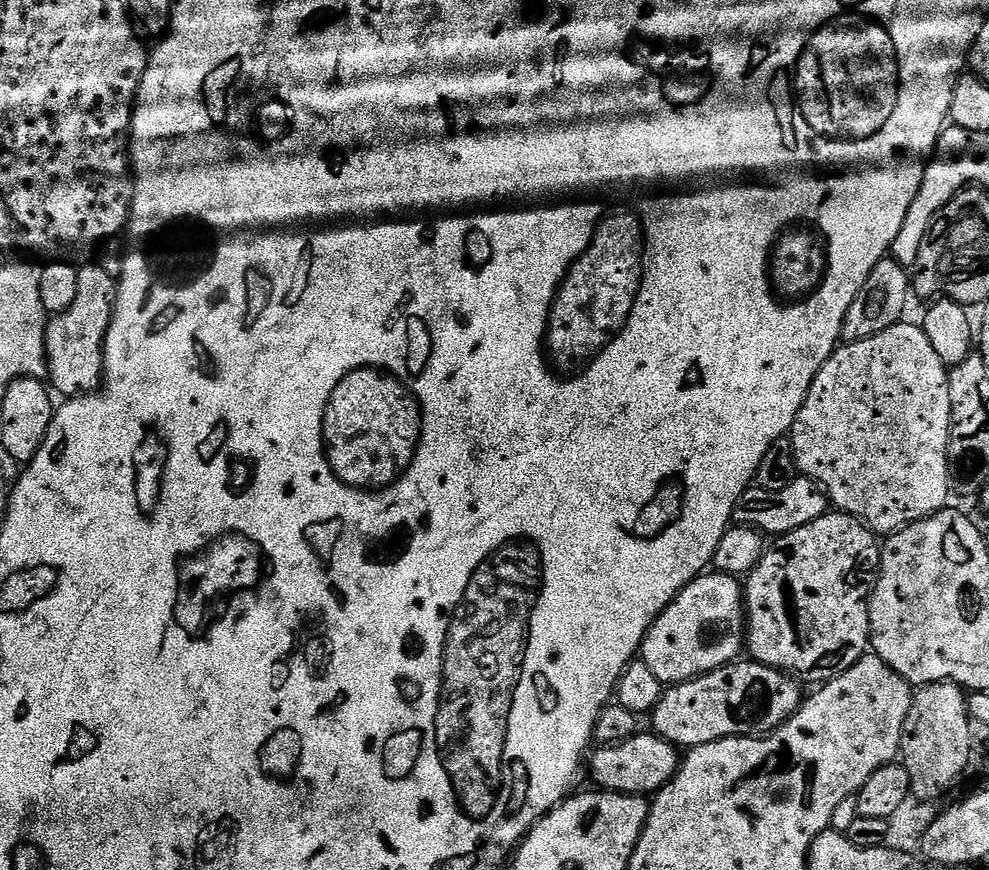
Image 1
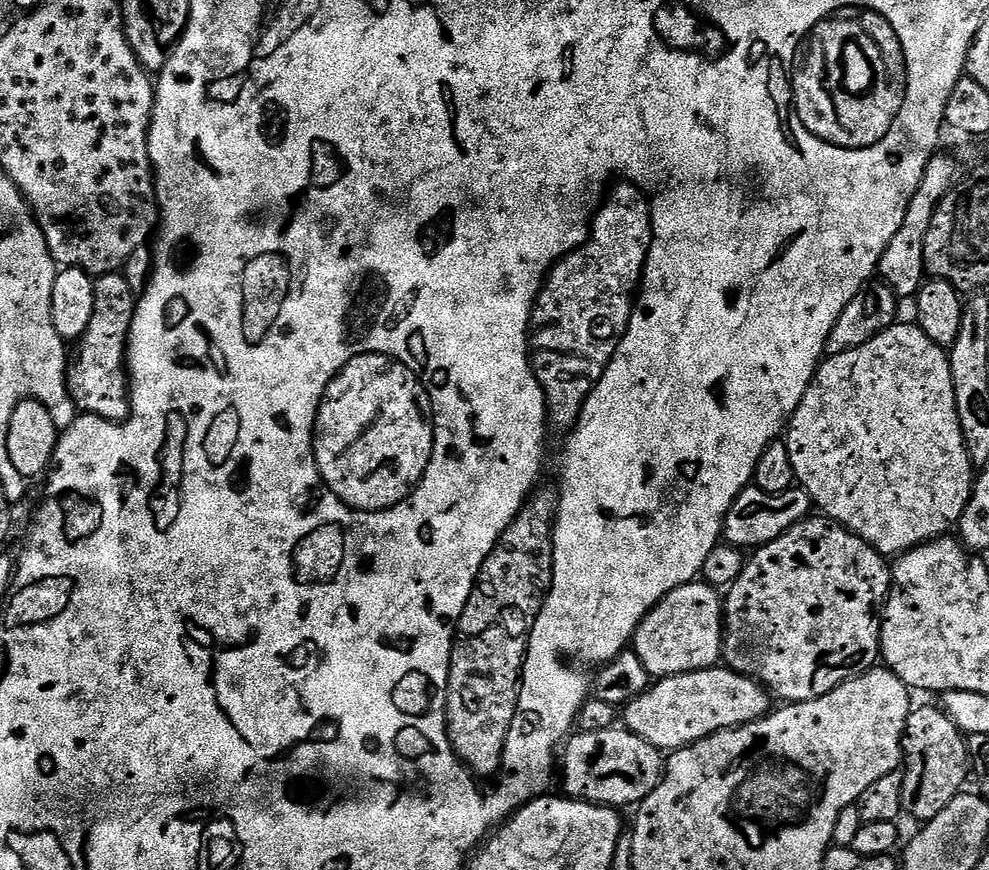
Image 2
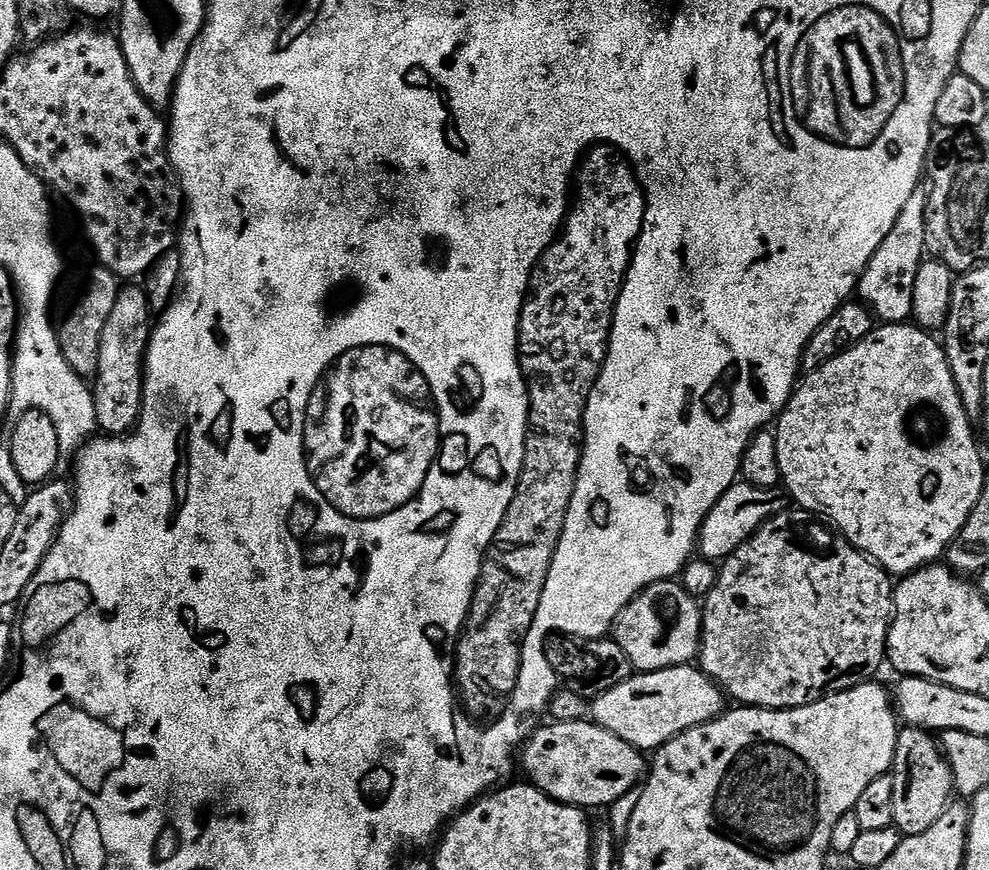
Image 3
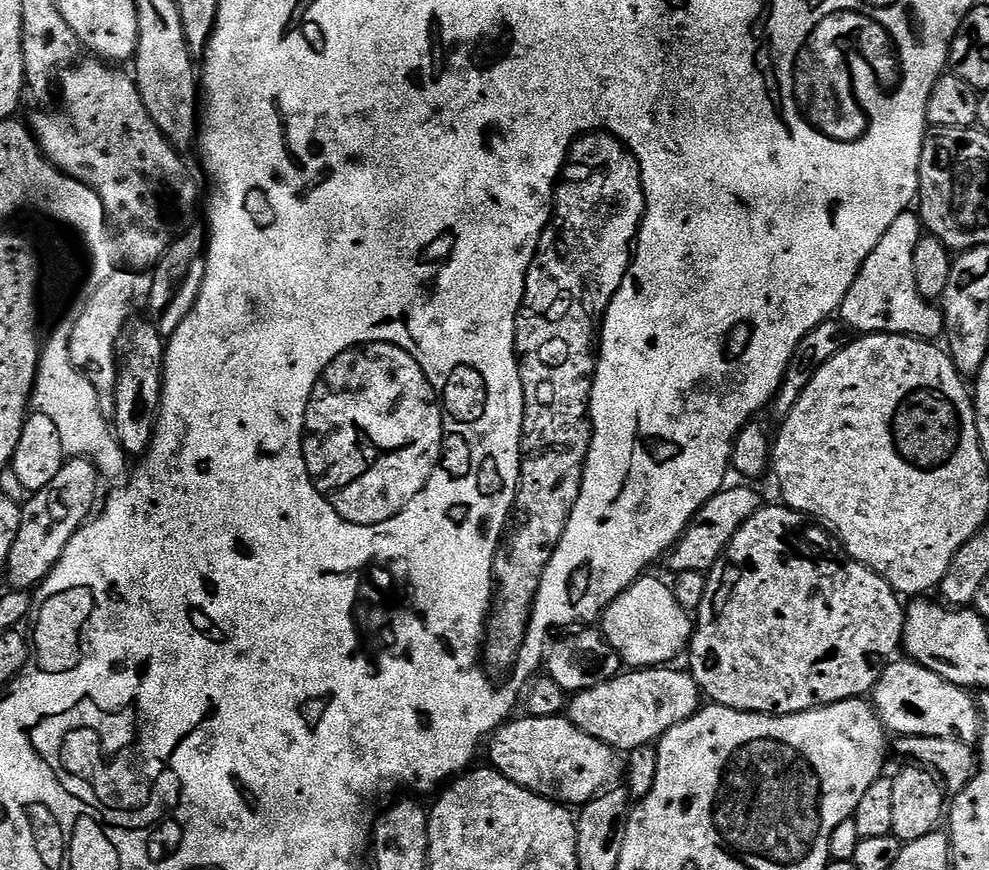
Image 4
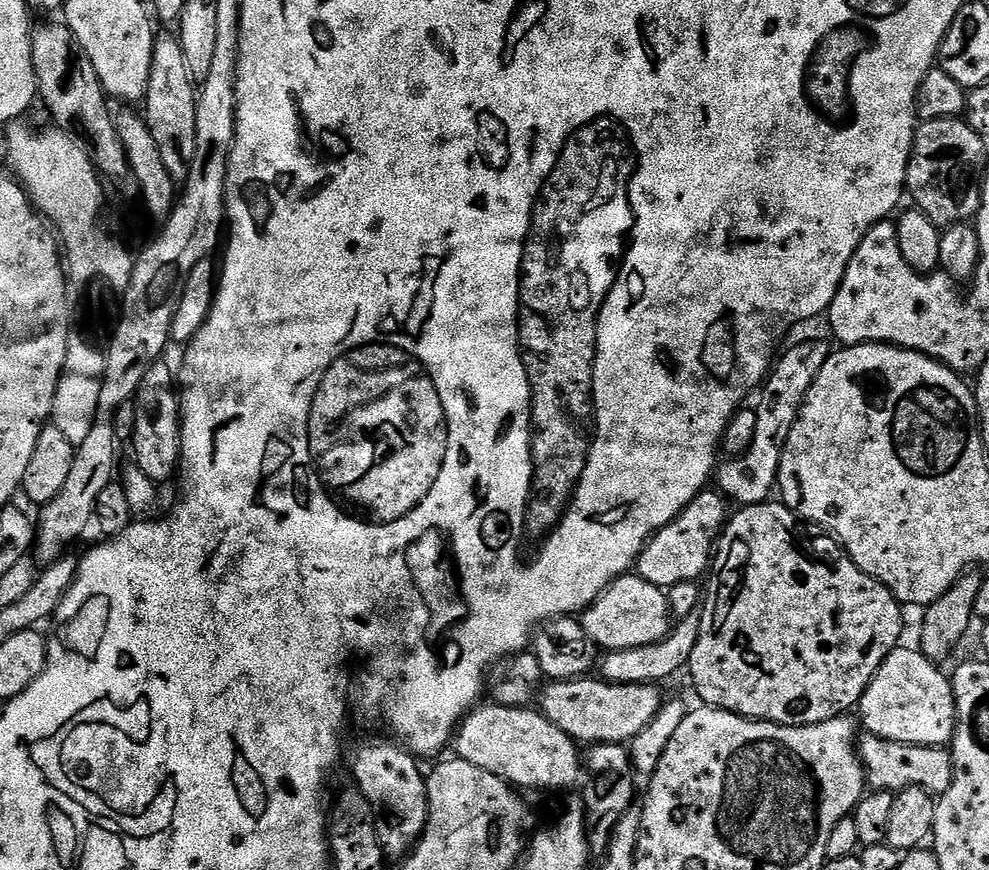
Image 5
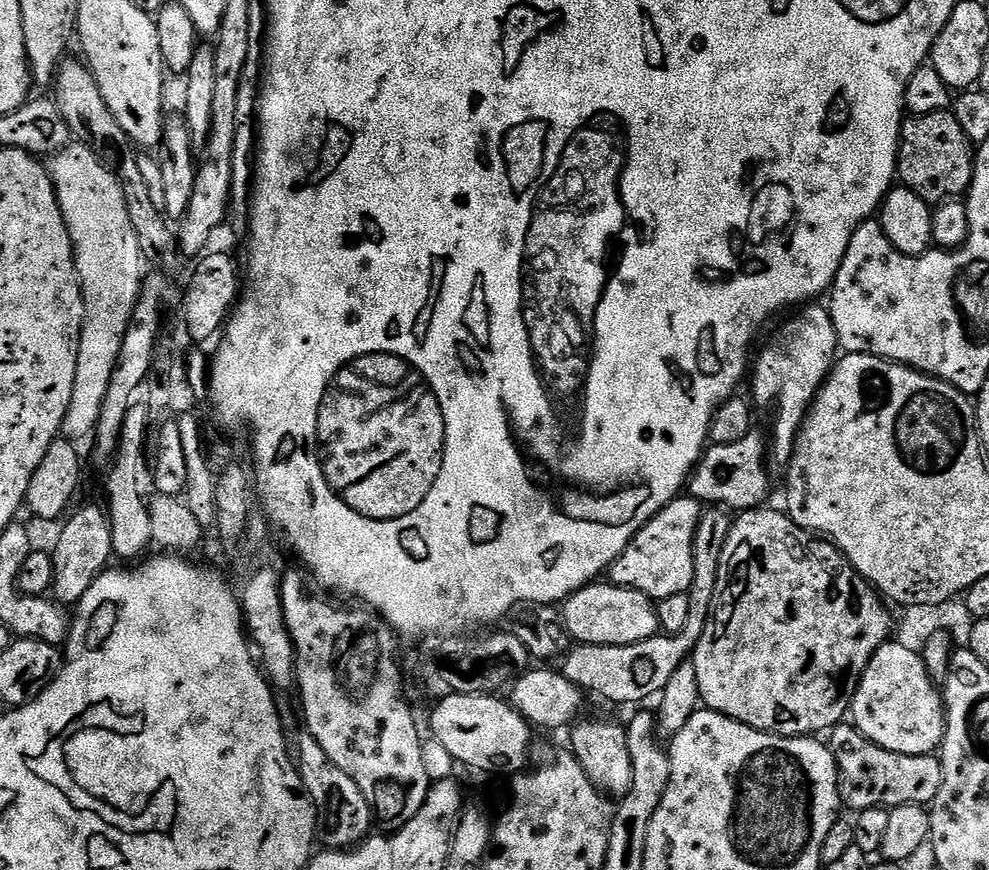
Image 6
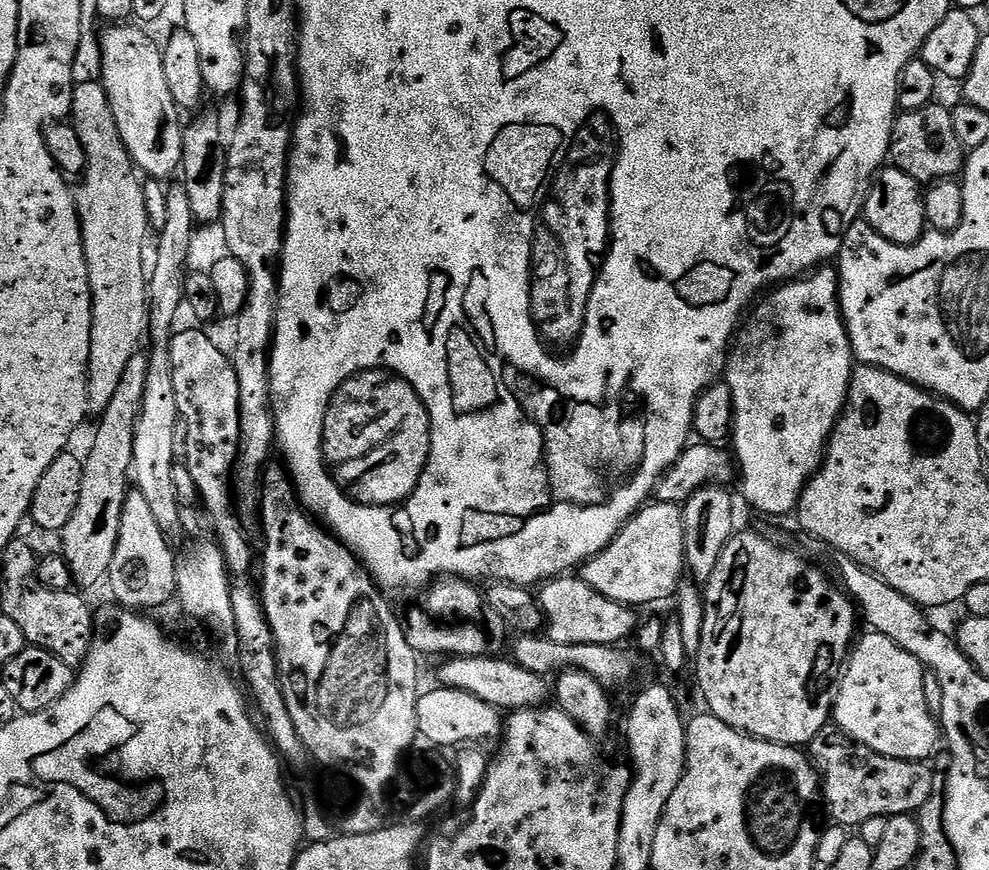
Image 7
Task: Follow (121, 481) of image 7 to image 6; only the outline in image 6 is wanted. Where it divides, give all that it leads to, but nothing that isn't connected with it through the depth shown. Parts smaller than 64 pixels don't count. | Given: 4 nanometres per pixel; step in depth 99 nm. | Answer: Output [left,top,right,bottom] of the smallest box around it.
[52,504,114,606]

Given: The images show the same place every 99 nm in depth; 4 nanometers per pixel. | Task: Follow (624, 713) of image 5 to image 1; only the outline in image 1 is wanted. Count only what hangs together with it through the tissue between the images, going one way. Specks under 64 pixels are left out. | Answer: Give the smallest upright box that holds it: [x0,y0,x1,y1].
[650,658,802,750]

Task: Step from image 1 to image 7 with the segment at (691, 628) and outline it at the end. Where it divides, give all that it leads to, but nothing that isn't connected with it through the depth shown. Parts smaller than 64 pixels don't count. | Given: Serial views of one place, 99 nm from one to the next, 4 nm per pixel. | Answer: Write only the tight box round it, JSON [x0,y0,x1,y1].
[538,574,636,645]

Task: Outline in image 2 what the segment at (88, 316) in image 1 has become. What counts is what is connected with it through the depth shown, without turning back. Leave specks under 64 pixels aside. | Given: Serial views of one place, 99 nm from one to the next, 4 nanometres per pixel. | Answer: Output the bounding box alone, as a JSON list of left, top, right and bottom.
[68,271,137,422]

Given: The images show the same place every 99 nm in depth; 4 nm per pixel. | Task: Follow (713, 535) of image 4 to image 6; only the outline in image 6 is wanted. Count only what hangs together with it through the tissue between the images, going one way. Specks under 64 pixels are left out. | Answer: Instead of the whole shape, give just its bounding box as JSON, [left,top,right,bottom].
[610,494,702,602]

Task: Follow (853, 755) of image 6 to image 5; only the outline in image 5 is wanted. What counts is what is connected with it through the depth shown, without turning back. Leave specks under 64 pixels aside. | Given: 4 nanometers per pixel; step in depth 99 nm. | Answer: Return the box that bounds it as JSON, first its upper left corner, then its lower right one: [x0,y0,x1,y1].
[858,734,954,794]

